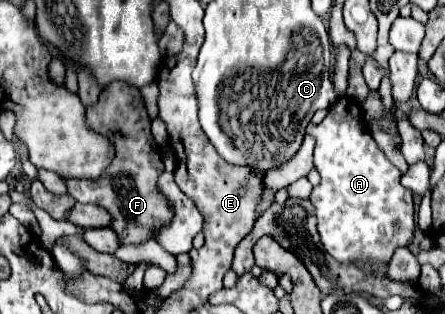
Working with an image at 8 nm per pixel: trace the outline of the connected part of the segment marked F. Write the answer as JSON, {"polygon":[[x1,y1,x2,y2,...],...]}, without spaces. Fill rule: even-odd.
{"polygon":[[112,82,102,94,96,106,86,108,88,126,108,140,116,148,116,156,108,170,98,180,66,180,68,194,82,204,98,204,112,214,112,230,122,244,140,244,154,238,154,230,172,220,172,208,156,192,156,180,164,170,160,150,150,134,150,118,144,108,144,100,138,88,126,82]]}

